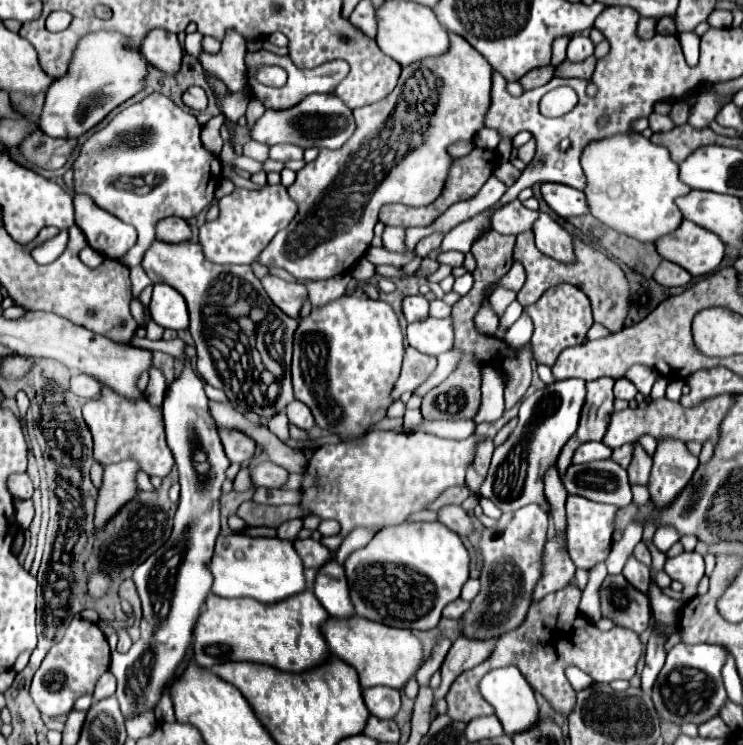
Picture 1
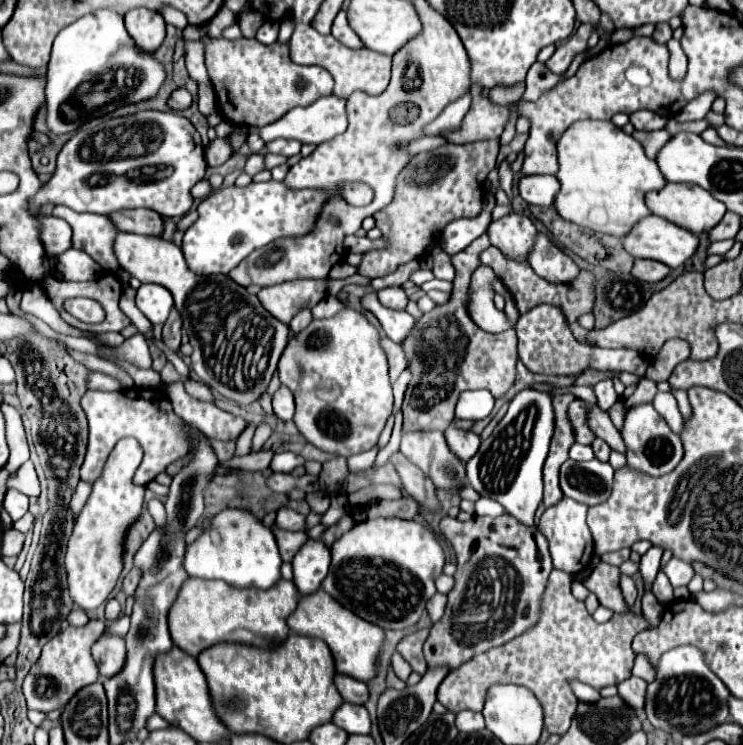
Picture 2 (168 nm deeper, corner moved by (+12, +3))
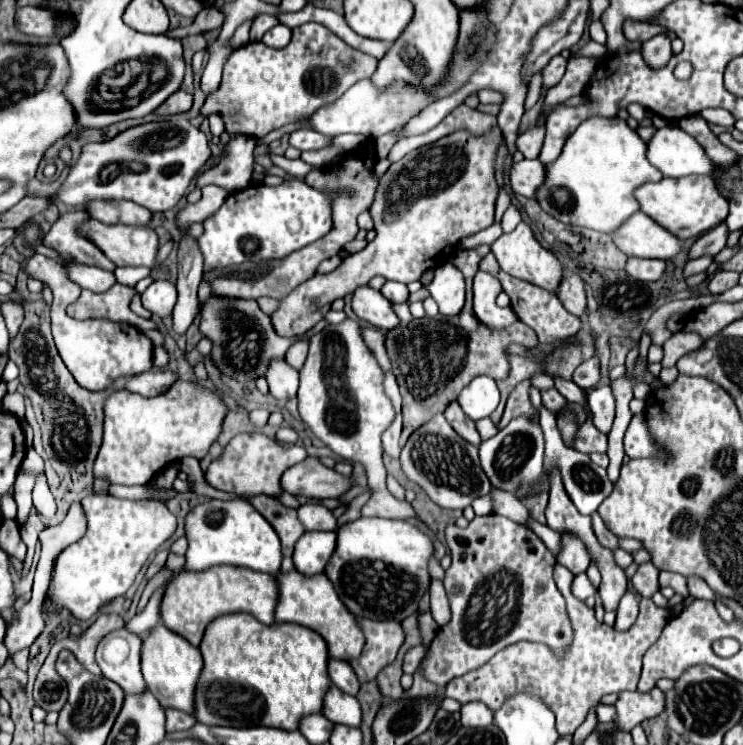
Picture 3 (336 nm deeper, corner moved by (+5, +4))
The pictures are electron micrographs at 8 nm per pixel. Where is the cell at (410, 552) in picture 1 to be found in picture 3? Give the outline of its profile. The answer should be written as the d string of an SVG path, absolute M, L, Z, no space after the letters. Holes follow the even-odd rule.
M359 518L355 522L347 522L337 528L337 548L327 562L327 578L333 582L335 592L339 594L345 608L363 618L371 620L405 620L411 616L421 596L427 592L431 576L427 572L427 560L433 554L433 544L417 526L405 520L385 520L385 518Z

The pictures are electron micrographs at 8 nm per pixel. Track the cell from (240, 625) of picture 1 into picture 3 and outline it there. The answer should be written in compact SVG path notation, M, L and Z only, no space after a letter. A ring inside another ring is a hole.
M211 568L211 572L179 572L165 586L161 600L161 622L199 646L207 624L223 614L247 612L263 624L273 624L277 604L277 582L263 572L247 572L245 568Z

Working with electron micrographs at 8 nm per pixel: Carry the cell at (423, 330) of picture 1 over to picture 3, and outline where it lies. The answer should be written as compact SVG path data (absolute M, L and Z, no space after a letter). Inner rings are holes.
M359 286L359 290L353 292L351 306L359 320L365 320L381 330L391 330L399 324L391 302L387 302L385 296L379 290L373 290L371 286Z

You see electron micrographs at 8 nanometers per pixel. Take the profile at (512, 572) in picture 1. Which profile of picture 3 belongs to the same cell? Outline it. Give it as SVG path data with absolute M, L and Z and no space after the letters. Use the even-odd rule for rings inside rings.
M499 514L475 516L467 528L449 524L445 536L453 562L445 572L443 584L451 602L453 618L449 624L439 628L427 650L427 656L421 662L419 672L423 672L425 680L437 686L445 686L453 678L477 670L505 646L521 640L547 644L551 652L555 652L555 658L563 658L567 654L567 648L571 646L573 628L565 610L565 600L553 580L555 558L541 542L541 538L533 530L527 530L525 526L519 526Z

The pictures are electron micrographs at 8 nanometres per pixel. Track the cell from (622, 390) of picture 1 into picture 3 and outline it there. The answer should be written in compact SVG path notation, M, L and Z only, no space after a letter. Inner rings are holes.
M597 386L587 396L587 404L593 412L593 424L599 432L609 434L613 418L615 418L615 398L609 386Z

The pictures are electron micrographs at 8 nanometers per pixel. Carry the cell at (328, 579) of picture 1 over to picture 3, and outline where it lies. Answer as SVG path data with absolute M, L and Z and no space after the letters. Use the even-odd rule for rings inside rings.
M305 532L293 552L293 564L301 574L321 574L335 552L335 532Z

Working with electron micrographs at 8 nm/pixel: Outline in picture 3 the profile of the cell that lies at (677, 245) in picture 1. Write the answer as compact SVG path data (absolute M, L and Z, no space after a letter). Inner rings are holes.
M643 212L629 216L615 232L611 232L611 238L623 254L637 258L667 260L677 256L683 244Z

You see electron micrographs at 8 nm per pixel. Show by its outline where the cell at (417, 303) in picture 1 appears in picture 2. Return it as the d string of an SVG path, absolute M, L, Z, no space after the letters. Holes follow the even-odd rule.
M386 287L386 289L380 289L378 291L378 299L384 307L390 307L390 309L406 309L408 305L408 297L404 293L402 287Z

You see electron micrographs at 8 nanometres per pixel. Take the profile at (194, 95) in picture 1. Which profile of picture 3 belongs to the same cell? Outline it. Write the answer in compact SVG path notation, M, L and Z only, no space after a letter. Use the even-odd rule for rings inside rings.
M177 90L175 94L171 94L157 110L155 114L161 114L161 116L167 116L167 114L181 114L181 112L187 112L193 104L193 96L187 94L185 90Z

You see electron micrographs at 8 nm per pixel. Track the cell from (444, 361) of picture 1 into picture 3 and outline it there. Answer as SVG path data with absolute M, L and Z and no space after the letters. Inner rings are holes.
M385 372L385 378L383 378L383 386L385 386L385 392L387 392L387 396L389 396L389 398L391 398L391 402L393 402L395 414L397 414L397 412L401 412L402 398L401 394L399 394L399 386L397 386L397 380L395 380L395 376L393 376L391 372Z

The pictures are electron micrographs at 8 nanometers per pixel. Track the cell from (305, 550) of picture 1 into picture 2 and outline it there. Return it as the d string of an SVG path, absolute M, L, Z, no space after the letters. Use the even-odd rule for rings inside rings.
M272 527L272 531L276 535L282 561L286 561L286 563L290 563L294 559L294 555L300 551L300 547L308 541L304 531L282 531L278 527Z

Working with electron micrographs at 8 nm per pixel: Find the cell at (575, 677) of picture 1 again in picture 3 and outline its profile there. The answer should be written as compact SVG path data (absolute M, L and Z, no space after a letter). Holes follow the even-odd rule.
M598 704L596 706L596 715L599 722L608 723L616 718L616 710L614 705Z

